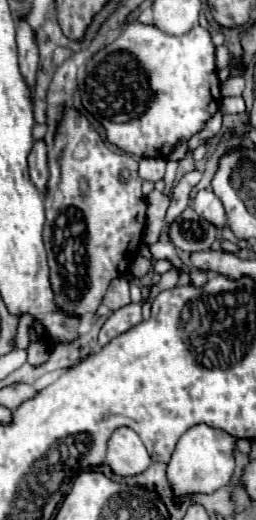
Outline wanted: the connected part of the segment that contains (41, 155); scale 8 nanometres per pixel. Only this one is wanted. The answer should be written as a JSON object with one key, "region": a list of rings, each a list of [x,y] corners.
{"region":[[[35,140],[33,142],[33,148],[31,148],[31,154],[29,154],[27,162],[29,162],[31,182],[37,186],[39,192],[45,194],[45,184],[47,184],[49,172],[47,172],[47,150],[45,150],[45,142],[43,140]]]}

